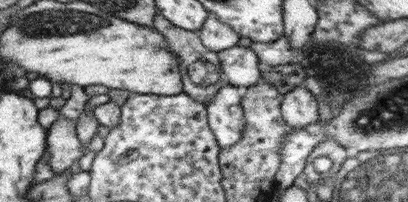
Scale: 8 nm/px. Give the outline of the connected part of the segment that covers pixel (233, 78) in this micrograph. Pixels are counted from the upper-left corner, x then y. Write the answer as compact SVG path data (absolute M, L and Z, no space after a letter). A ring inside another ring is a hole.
M236 45L217 53L219 73L230 85L245 89L262 81L258 56L249 47Z

